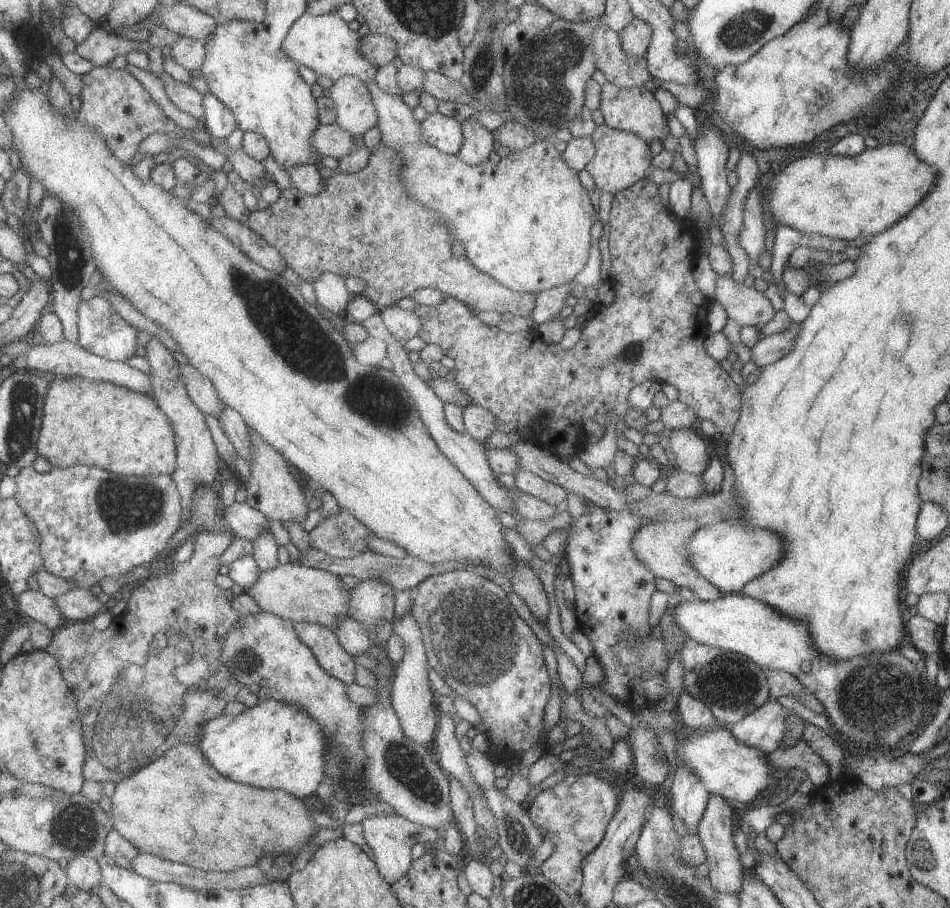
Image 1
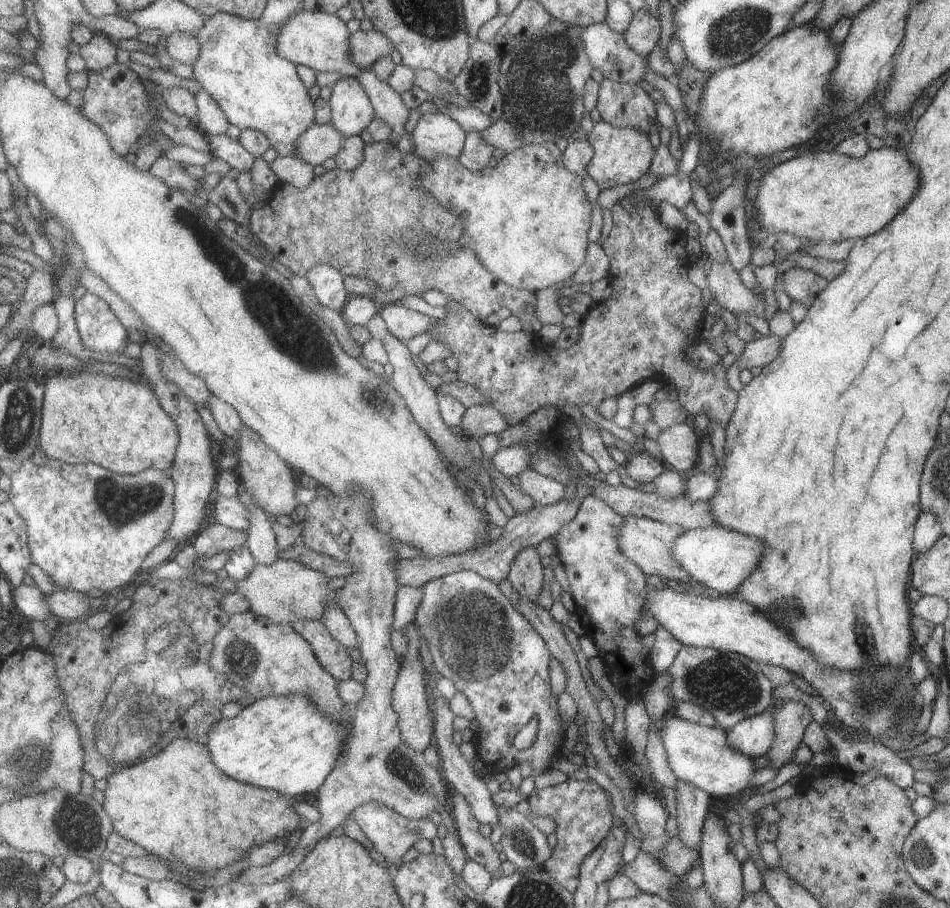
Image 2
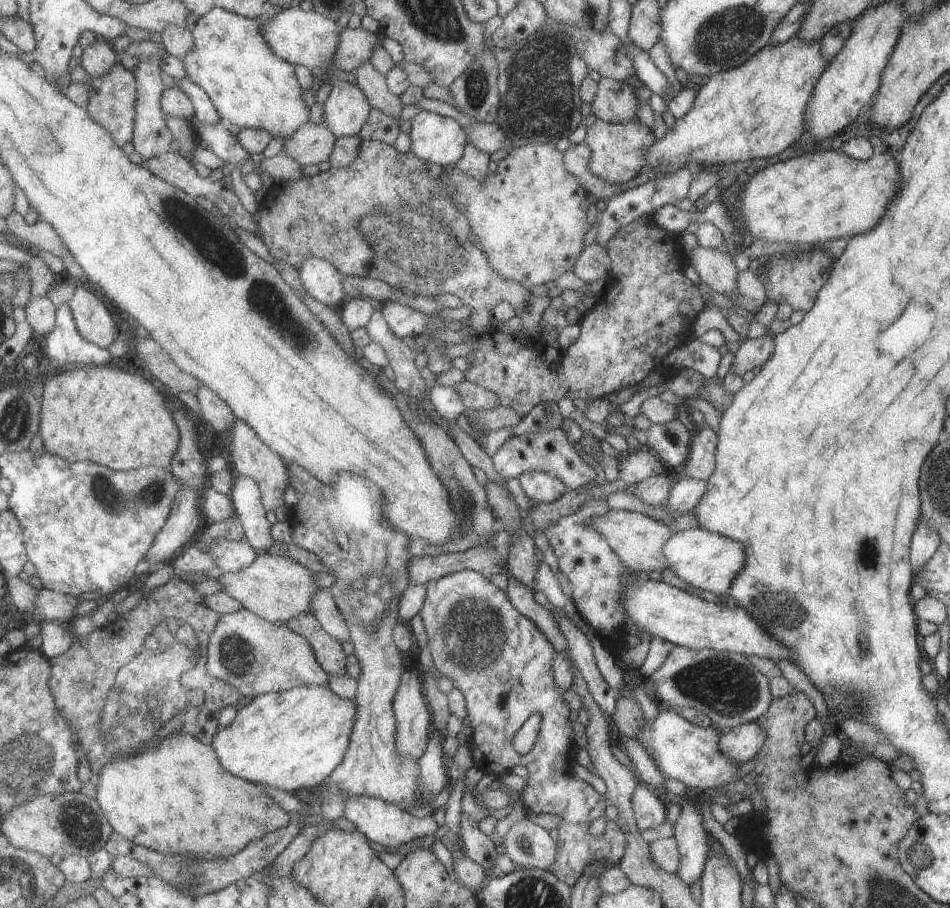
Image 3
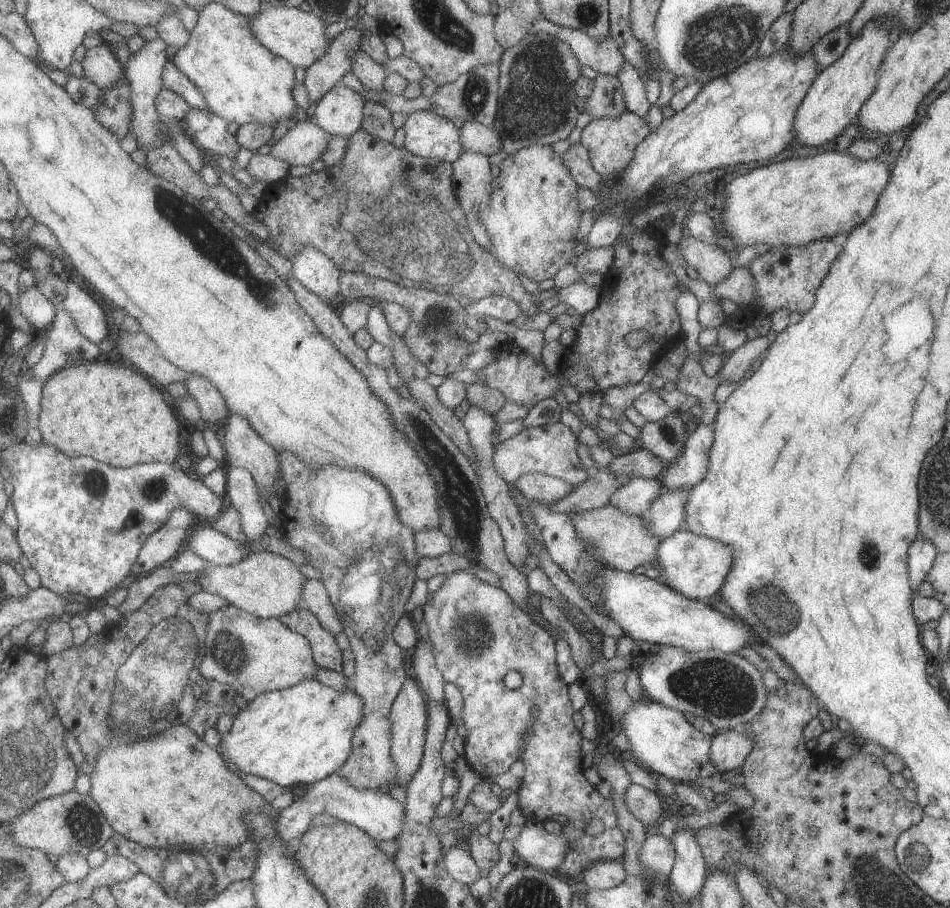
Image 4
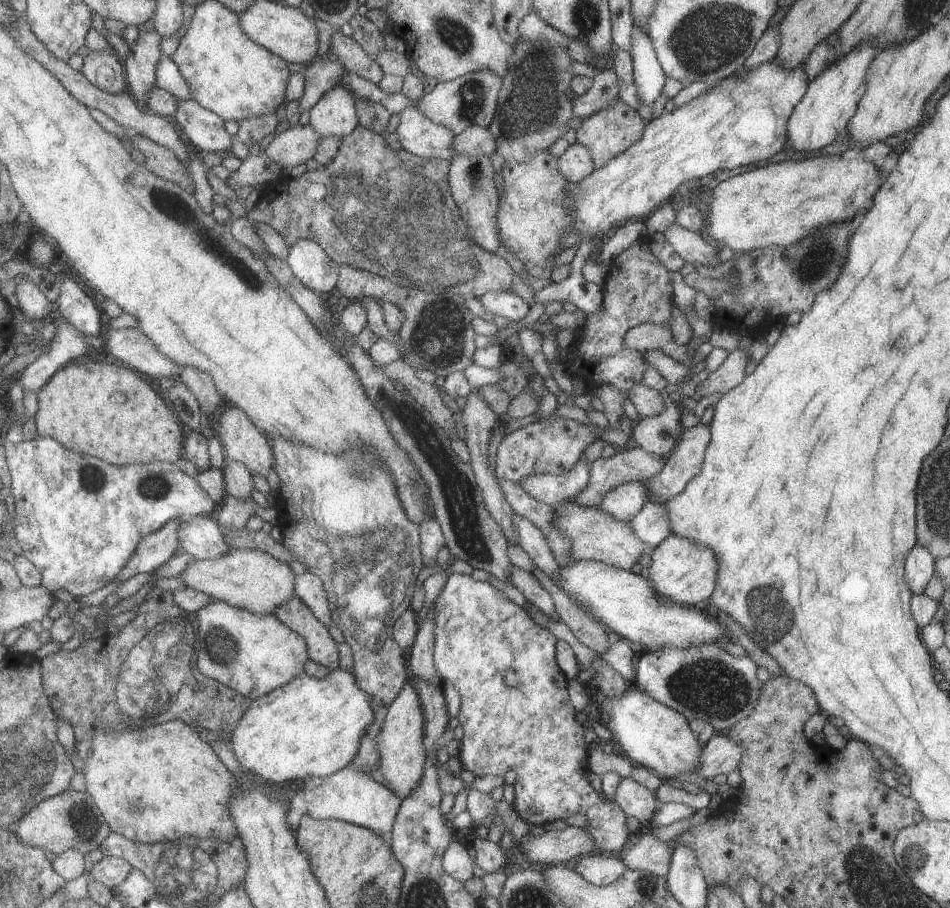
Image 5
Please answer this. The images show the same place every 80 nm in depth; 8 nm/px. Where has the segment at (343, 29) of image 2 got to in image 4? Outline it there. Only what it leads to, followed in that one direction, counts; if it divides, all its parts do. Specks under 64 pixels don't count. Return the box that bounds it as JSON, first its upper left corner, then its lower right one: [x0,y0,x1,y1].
[250,7,330,69]

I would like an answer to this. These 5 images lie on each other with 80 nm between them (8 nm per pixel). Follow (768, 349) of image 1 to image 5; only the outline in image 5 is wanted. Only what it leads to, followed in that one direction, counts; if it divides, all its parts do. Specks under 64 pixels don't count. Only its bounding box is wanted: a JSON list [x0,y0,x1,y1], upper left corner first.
[695,348,750,402]

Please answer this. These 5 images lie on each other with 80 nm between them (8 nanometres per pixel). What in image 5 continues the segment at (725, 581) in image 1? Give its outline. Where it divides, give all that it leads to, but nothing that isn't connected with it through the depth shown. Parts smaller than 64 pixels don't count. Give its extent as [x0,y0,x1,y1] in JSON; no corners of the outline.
[649,533,719,606]

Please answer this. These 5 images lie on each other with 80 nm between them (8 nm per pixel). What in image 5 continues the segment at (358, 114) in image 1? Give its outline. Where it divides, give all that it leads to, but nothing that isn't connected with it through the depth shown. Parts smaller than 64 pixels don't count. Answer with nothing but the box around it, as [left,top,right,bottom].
[309,84,359,140]

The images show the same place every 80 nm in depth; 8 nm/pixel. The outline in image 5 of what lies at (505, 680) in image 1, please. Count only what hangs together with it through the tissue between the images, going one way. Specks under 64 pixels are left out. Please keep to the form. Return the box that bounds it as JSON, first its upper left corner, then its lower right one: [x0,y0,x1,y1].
[433,573,632,855]

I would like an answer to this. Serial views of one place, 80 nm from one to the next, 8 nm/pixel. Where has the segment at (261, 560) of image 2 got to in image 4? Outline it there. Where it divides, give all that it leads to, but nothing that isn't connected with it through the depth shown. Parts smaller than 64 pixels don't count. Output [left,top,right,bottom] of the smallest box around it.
[226,465,268,542]

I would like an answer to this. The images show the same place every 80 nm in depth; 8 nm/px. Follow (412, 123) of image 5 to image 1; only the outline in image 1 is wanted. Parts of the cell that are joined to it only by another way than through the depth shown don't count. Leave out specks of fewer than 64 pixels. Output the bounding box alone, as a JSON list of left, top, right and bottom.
[422,111,463,155]

